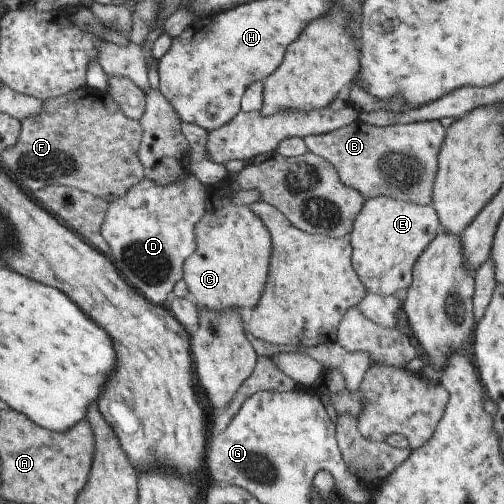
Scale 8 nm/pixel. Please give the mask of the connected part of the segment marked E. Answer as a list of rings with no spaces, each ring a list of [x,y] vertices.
[[[384,195],[365,199],[352,223],[348,242],[352,246],[352,267],[366,293],[388,296],[407,289],[413,264],[439,232],[438,217],[430,205],[417,205]]]

